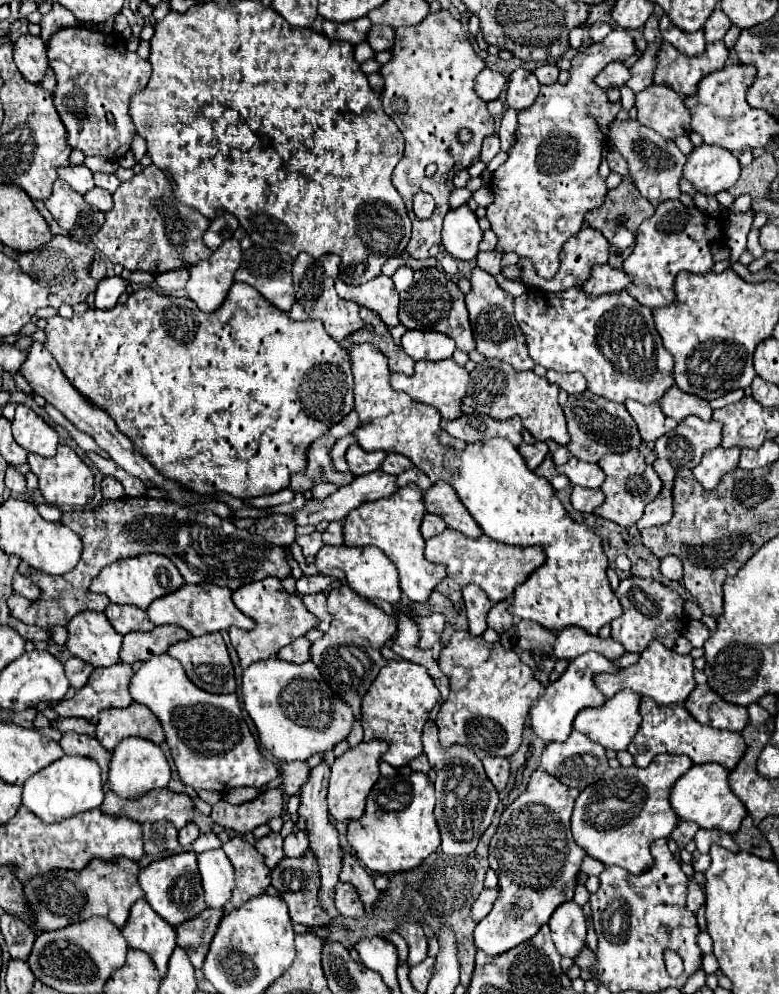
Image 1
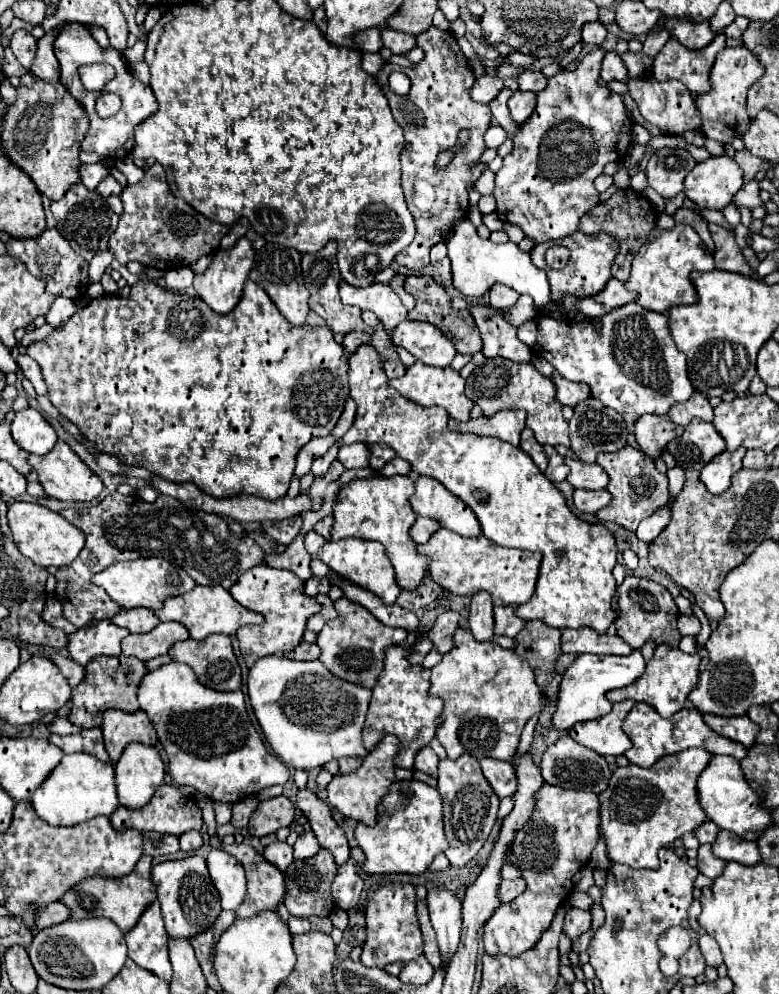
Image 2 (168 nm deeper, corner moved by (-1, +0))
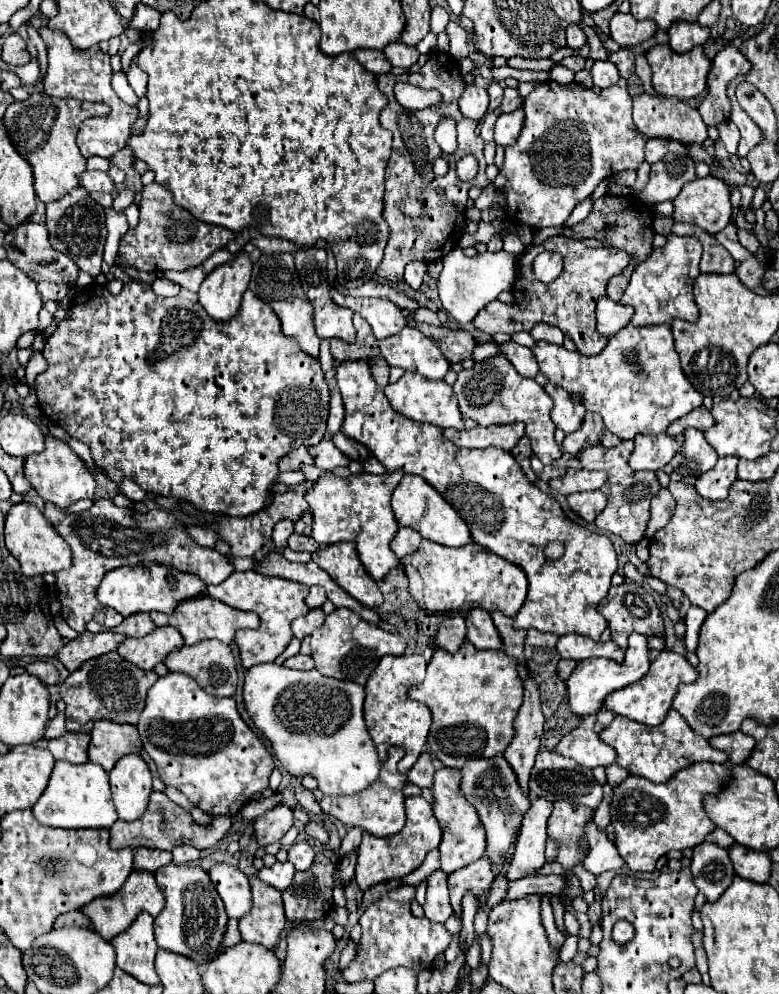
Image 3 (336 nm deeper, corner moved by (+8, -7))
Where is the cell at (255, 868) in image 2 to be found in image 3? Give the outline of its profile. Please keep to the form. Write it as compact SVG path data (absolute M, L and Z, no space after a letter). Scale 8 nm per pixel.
M250 876L252 910L238 920L238 928L244 942L264 944L274 950L280 930L286 928L282 894L278 888L262 882L258 876Z

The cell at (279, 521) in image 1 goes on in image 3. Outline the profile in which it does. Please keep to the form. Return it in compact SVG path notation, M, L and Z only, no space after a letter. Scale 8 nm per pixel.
M280 520L276 526L274 526L274 534L272 534L272 542L276 548L286 548L286 540L288 536L294 532L294 522L292 520Z

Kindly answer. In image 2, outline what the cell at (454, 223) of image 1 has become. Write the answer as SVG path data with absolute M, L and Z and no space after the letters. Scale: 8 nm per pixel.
M469 219L457 221L453 227L451 237L447 239L449 259L451 259L451 275L453 275L453 287L467 299L483 297L495 283L503 283L517 293L527 293L535 299L537 307L547 305L549 299L549 283L545 277L545 271L537 269L531 261L531 255L527 251L521 251L519 245L507 241L507 243L493 243L483 241L477 235L477 229Z

